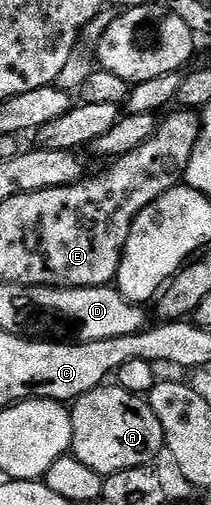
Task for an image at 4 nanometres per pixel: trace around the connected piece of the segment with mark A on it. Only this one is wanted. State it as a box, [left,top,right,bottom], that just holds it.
[69,386,166,476]

